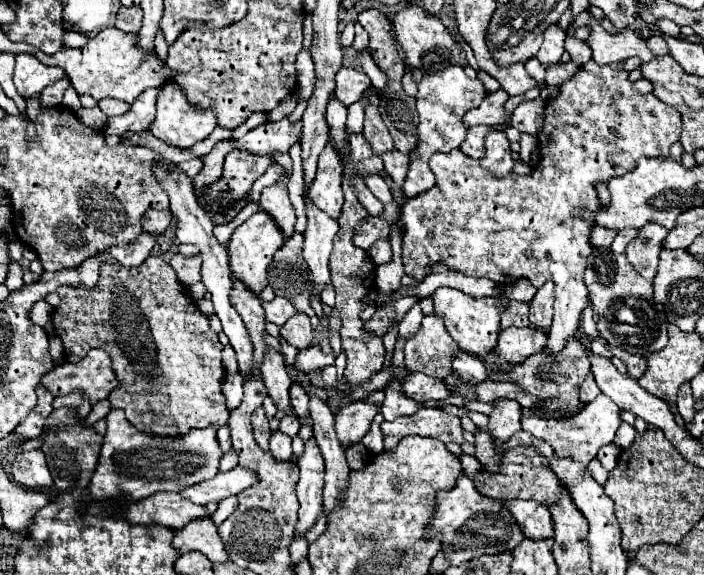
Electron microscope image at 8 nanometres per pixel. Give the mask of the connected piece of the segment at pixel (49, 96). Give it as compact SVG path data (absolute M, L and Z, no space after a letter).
M62 78L58 82L54 82L52 86L48 86L44 92L42 92L42 102L44 106L60 106L62 104L62 94L66 92L66 88L70 88L70 80L68 78Z

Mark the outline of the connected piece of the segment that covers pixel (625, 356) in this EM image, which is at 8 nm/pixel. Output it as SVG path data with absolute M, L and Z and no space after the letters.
M609 344L608 349L614 357L619 358L622 362L626 362L626 366L628 366L628 374L630 374L632 378L636 378L636 380L638 380L638 378L644 374L644 370L646 370L646 360L644 360L642 356L628 354L626 350L610 346Z

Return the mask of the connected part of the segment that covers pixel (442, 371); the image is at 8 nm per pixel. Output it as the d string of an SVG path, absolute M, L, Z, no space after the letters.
M436 314L424 316L418 332L404 346L404 362L410 372L424 372L444 380L452 368L452 354L458 346L448 334L444 320Z

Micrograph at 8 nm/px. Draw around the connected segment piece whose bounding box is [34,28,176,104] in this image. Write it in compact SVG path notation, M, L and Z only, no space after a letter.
M106 28L98 32L94 38L88 40L84 48L60 50L52 56L34 50L34 56L46 66L64 68L68 78L72 80L74 90L78 94L88 94L94 100L116 98L132 104L146 88L160 88L166 82L172 82L172 78L176 76L176 72L168 70L168 66L156 56L154 50L152 54L144 54L144 50L136 50L136 34L128 34L118 28Z

